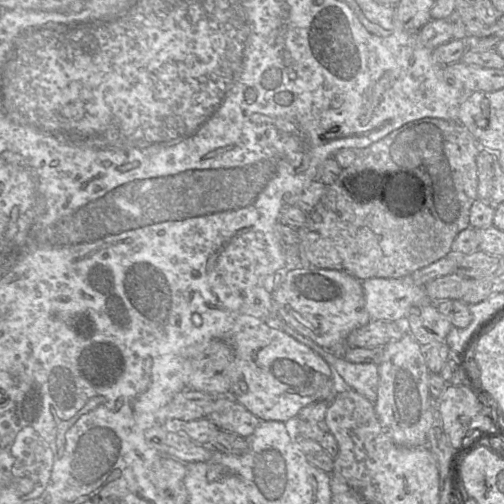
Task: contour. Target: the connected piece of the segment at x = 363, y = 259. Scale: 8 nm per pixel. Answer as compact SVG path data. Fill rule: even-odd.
M423 118L405 124L368 147L358 150L355 161L342 169L339 178L327 185L319 203L308 212L306 223L297 230L299 236L298 252L300 263L295 268L320 268L345 272L360 281L369 278L401 278L416 270L429 266L451 252L451 246L457 235L470 227L470 210L478 199L477 156L480 146L470 131L458 120Z

